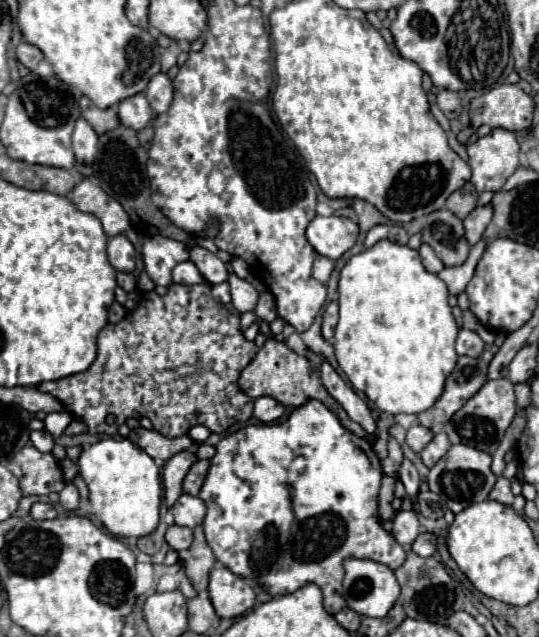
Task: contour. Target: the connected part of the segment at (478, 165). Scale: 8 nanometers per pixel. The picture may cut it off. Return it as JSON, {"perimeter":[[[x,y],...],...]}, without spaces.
{"perimeter":[[[492,129],[490,135],[480,137],[466,147],[468,165],[472,169],[472,183],[478,193],[500,191],[506,179],[520,165],[520,147],[516,133],[506,129]]]}

